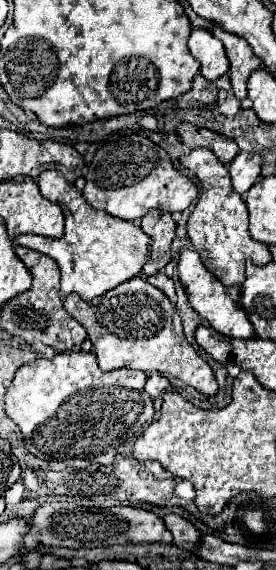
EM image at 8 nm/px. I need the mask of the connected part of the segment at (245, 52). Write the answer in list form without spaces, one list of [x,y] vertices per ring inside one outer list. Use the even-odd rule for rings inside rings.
[[[214,24],[212,34],[222,40],[224,48],[226,48],[226,56],[230,60],[230,82],[234,88],[234,94],[238,100],[244,100],[246,94],[246,82],[248,76],[260,68],[260,58],[252,52],[252,48],[248,46],[248,42],[240,36],[234,36],[230,32],[224,32],[218,24]]]

